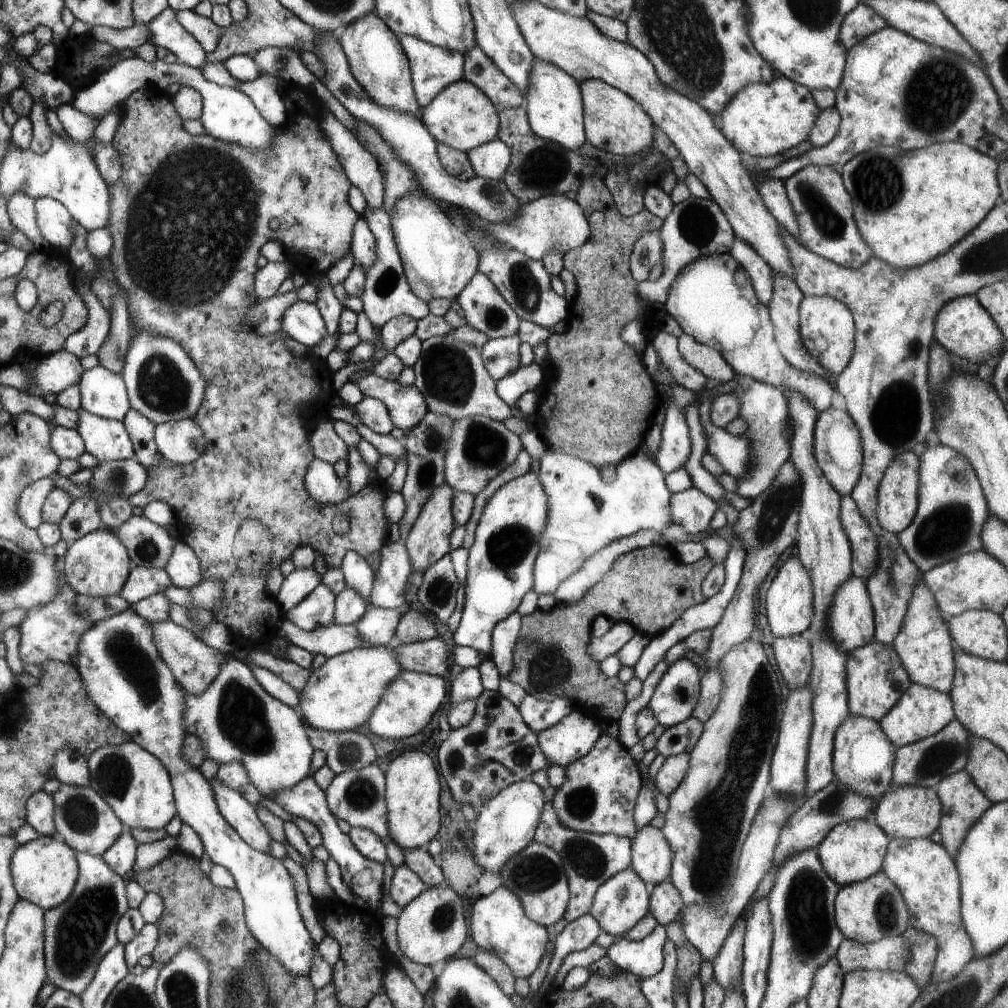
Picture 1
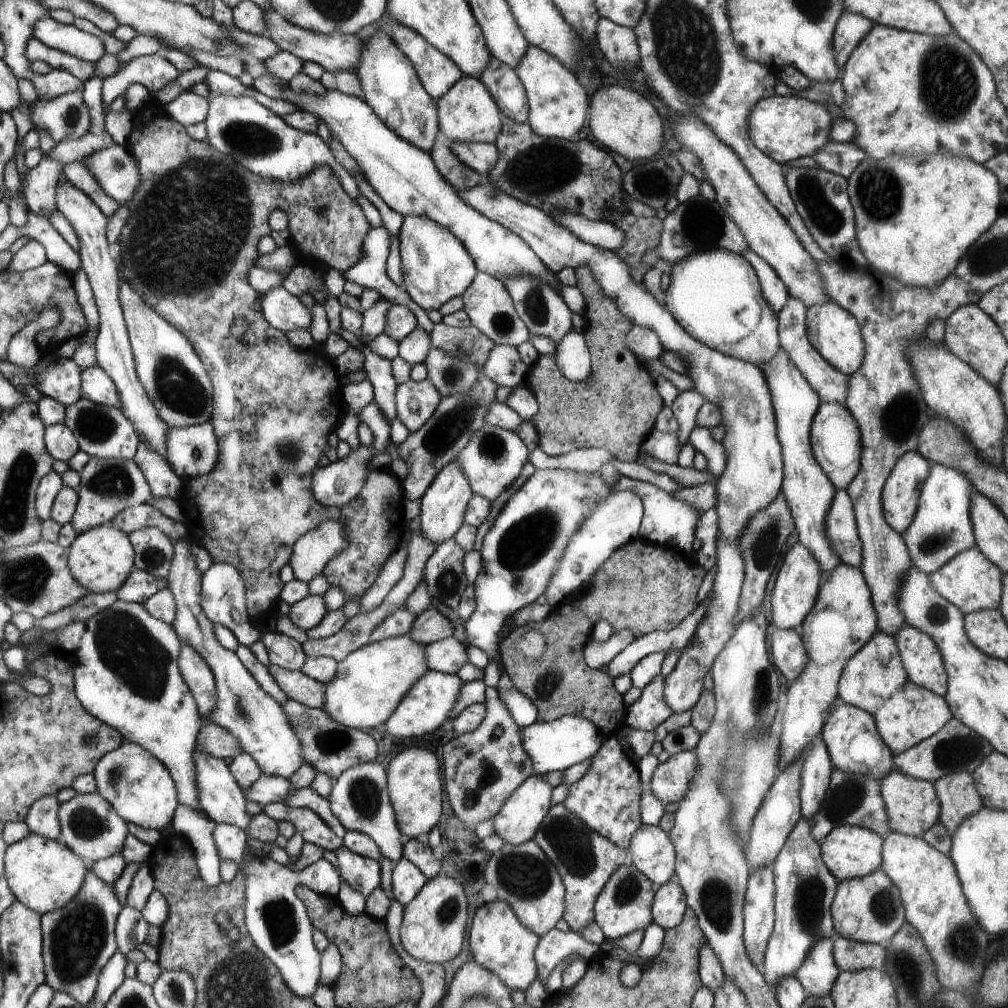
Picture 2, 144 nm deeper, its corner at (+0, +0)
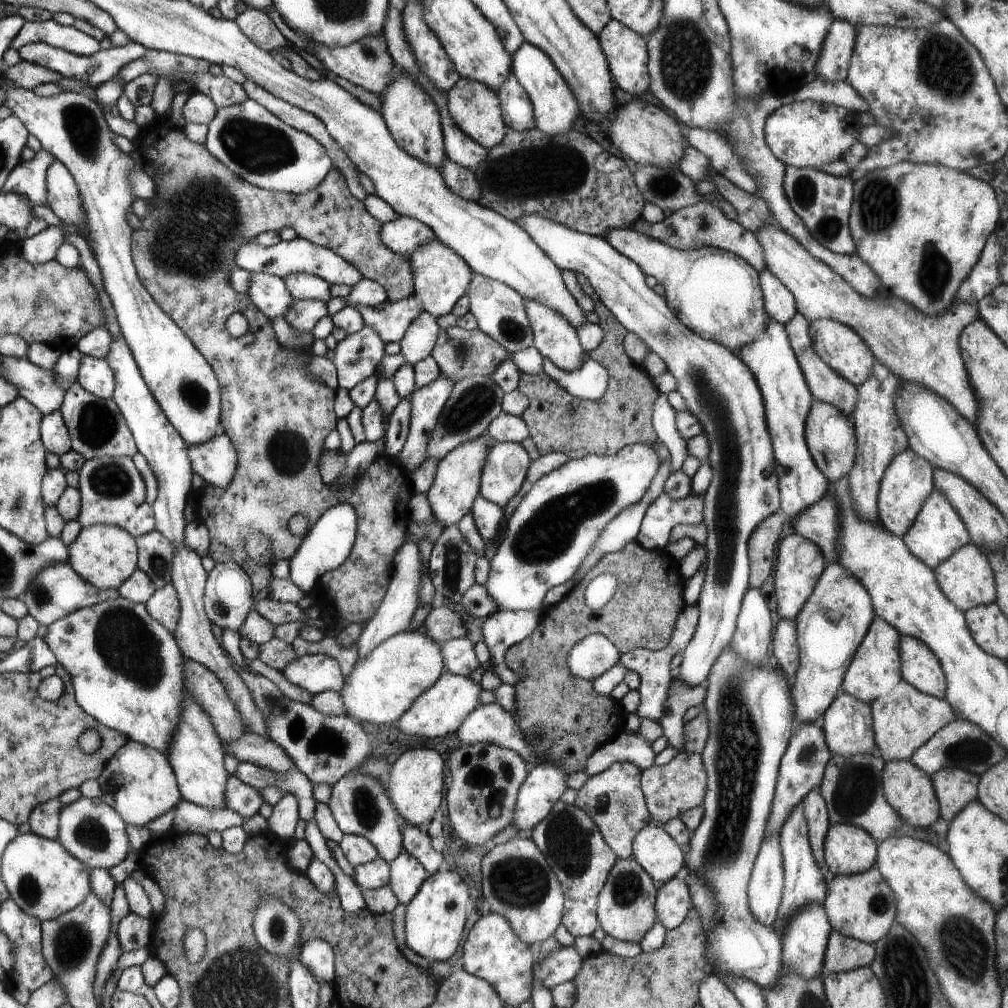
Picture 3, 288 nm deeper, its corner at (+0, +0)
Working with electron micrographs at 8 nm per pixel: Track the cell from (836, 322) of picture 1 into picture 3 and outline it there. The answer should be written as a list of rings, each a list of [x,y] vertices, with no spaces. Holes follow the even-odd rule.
[[[813,320],[809,322],[809,334],[815,346],[815,352],[819,354],[819,358],[823,358],[823,362],[827,366],[831,366],[841,378],[849,380],[853,386],[859,386],[869,374],[871,374],[871,366],[873,366],[873,352],[867,346],[867,342],[847,324],[835,322],[835,320]]]

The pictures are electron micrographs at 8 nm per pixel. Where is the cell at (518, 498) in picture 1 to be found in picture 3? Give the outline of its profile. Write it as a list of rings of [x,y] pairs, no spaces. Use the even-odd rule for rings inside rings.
[[[659,442],[653,444],[631,444],[619,450],[613,456],[583,456],[579,460],[567,460],[557,470],[541,476],[533,482],[533,486],[527,490],[527,494],[519,500],[519,506],[515,506],[513,514],[507,518],[503,530],[499,532],[495,554],[489,558],[489,578],[483,584],[489,598],[495,602],[497,612],[503,610],[539,610],[543,608],[543,596],[549,588],[563,584],[573,578],[577,566],[581,560],[589,554],[593,548],[593,542],[597,540],[599,532],[605,528],[605,524],[617,516],[623,508],[633,506],[641,500],[647,486],[651,484],[659,458],[657,448]]]

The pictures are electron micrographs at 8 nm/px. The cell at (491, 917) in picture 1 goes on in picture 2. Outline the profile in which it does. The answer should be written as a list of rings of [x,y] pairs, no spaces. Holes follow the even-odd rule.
[[[493,900],[481,904],[475,910],[473,920],[467,926],[467,942],[469,950],[473,952],[473,962],[479,962],[485,970],[497,974],[497,978],[509,986],[509,990],[527,990],[531,982],[537,978],[537,962],[535,962],[535,948],[539,938],[533,930],[525,928],[517,918],[515,910],[505,900]]]

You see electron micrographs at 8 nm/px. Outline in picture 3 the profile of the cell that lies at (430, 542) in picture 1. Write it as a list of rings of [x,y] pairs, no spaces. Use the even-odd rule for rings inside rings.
[[[473,438],[469,442],[459,444],[455,450],[447,452],[439,464],[437,464],[437,472],[435,472],[435,480],[431,484],[431,488],[425,492],[429,508],[431,508],[431,518],[437,522],[437,526],[441,526],[443,530],[449,526],[455,526],[465,514],[471,512],[473,502],[479,498],[479,486],[481,486],[481,468],[489,450],[489,444],[493,440],[485,440],[485,438]]]

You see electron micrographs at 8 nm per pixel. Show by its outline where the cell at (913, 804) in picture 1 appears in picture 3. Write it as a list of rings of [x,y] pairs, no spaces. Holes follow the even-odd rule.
[[[895,760],[885,762],[881,770],[881,786],[887,804],[899,814],[899,818],[905,822],[905,826],[925,830],[929,828],[941,814],[939,814],[939,800],[935,796],[933,782],[927,774],[923,774],[917,766],[913,766],[909,760]]]

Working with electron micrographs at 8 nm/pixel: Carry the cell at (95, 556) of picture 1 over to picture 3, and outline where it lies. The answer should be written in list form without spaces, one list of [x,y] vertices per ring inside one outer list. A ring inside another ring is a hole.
[[[89,526],[81,528],[79,536],[69,546],[67,562],[89,584],[99,590],[117,590],[137,570],[137,542],[119,526]]]

